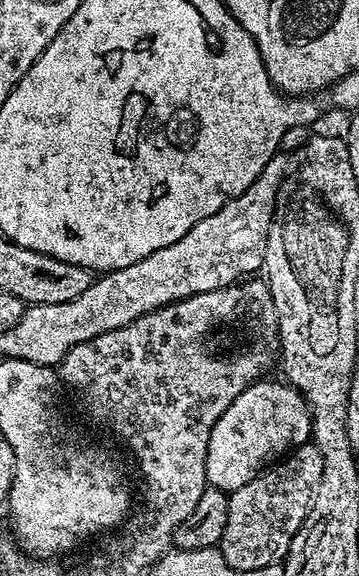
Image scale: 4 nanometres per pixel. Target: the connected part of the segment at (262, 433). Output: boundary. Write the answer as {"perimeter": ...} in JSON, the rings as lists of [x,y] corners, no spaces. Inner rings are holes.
{"perimeter":[[[261,379],[246,387],[246,391],[242,391],[242,395],[238,395],[238,399],[234,399],[234,403],[226,407],[226,411],[222,411],[222,419],[214,423],[214,431],[210,431],[210,443],[206,447],[206,479],[211,488],[222,489],[230,495],[238,487],[246,487],[250,479],[265,472],[293,446],[309,444],[312,436],[312,413],[304,401],[304,396],[283,380],[268,380]]]}

